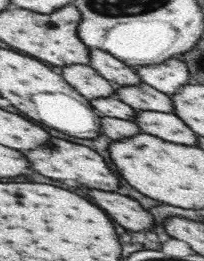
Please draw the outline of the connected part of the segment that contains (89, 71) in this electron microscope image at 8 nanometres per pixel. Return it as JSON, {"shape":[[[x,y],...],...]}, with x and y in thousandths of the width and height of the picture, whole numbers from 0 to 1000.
{"shape":[[[407,245],[328,249],[328,257],[299,257],[299,272],[309,287],[328,287],[348,318],[368,318],[368,333],[387,333],[387,349],[407,349],[407,364],[426,364],[426,379],[564,368],[574,333],[495,295],[451,257]]]}

